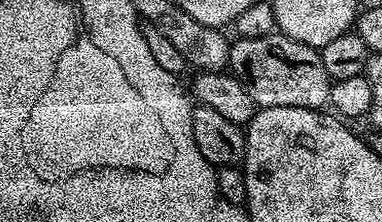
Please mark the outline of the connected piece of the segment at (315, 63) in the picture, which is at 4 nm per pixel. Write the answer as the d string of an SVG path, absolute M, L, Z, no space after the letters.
M277 31L262 39L233 40L228 50L228 65L232 76L237 77L250 91L257 106L302 107L323 110L328 105L332 81L326 67L322 67L319 52L306 43L298 43Z

